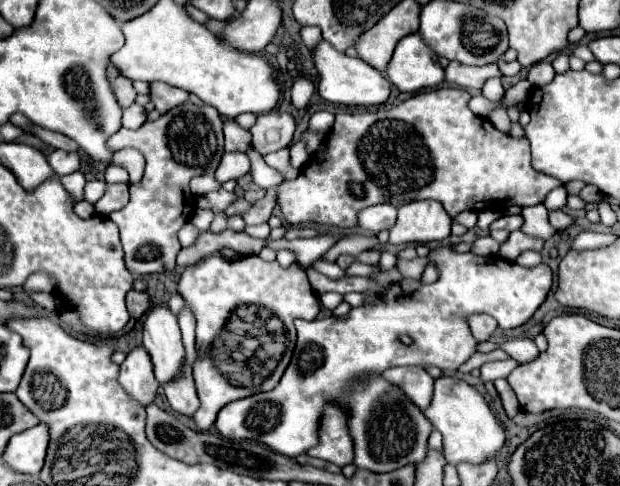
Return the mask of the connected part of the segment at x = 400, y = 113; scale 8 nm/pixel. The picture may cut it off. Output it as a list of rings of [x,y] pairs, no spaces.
[[[437,88],[437,90],[427,90],[421,92],[417,96],[411,96],[409,100],[401,102],[399,106],[393,106],[391,110],[377,110],[377,112],[367,112],[367,114],[337,114],[335,116],[335,124],[331,128],[331,132],[327,134],[327,152],[321,158],[313,158],[309,164],[305,164],[305,168],[299,172],[297,178],[293,180],[285,180],[279,184],[279,206],[283,210],[285,220],[289,220],[289,224],[301,224],[301,222],[317,222],[317,224],[327,224],[327,226],[339,226],[339,228],[351,228],[357,226],[357,214],[373,204],[395,204],[397,208],[413,202],[413,200],[437,200],[443,204],[443,208],[447,210],[449,216],[457,216],[463,210],[473,210],[473,212],[481,212],[481,210],[493,210],[493,212],[503,212],[507,204],[517,204],[517,206],[535,206],[535,204],[543,204],[547,194],[557,188],[563,186],[561,180],[555,180],[553,176],[547,176],[543,172],[537,172],[531,166],[531,152],[529,152],[529,144],[527,138],[521,140],[513,140],[509,134],[499,132],[487,118],[483,116],[475,116],[469,106],[469,92],[461,90],[461,88]]]

